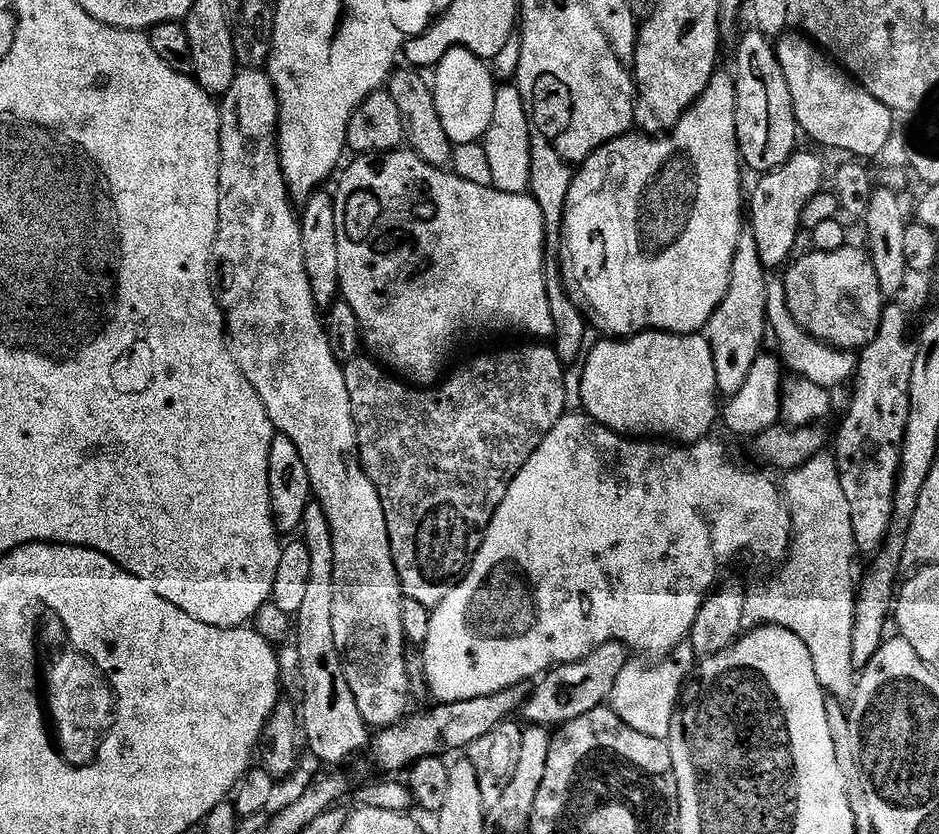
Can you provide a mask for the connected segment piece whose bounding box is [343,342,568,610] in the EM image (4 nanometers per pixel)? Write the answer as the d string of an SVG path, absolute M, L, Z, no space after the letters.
M544 342L525 344L528 344L525 348L512 348L509 352L496 352L493 356L480 356L477 360L462 365L448 381L445 379L443 383L431 390L425 390L420 386L408 387L403 379L389 374L375 359L369 358L367 355L364 355L365 357L360 356L357 360L343 365L346 390L350 390L350 402L356 423L356 433L358 434L360 464L370 478L374 490L378 490L378 498L382 502L382 510L386 514L392 557L394 558L394 566L398 570L400 585L403 586L404 595L407 599L422 602L422 606L426 606L429 610L441 604L453 581L467 573L469 564L482 546L484 531L490 526L498 506L506 498L506 490L512 485L514 478L522 470L522 466L526 466L530 454L534 454L534 450L538 450L538 446L546 438L546 434L550 434L550 430L554 430L556 423L566 415L568 403L564 389L566 368L560 363L555 347Z

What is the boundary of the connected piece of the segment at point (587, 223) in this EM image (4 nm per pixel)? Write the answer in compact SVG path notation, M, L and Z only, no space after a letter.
M718 70L710 78L708 88L699 100L686 110L671 132L657 138L652 134L629 134L619 136L609 144L603 144L577 171L566 198L564 225L560 231L558 259L564 289L574 306L586 313L586 320L608 338L627 338L640 332L676 332L680 336L699 333L707 329L708 320L726 298L730 286L730 270L734 266L734 254L738 250L741 232L746 228L746 196L740 193L742 161L736 141L736 77L731 71Z

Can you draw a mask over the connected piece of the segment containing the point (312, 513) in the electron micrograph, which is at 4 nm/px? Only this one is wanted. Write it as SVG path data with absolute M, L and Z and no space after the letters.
M311 503L306 508L303 515L303 522L300 527L304 544L310 551L310 585L307 586L305 601L302 602L302 610L296 615L294 626L294 640L298 644L298 662L300 664L300 676L302 678L302 688L304 690L303 704L300 710L302 717L302 730L306 746L324 764L340 764L343 760L348 760L358 752L367 749L370 742L370 729L358 712L358 704L354 699L354 694L350 691L349 683L346 680L345 670L342 666L341 656L334 645L334 546L333 534L330 530L329 520L320 504Z

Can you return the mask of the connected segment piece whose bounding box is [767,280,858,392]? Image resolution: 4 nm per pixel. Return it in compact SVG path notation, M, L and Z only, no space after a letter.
M774 280L769 283L767 292L767 318L769 331L775 334L776 352L783 367L801 379L814 382L818 387L835 391L842 384L847 384L857 372L857 355L851 351L832 348L820 340L806 334L790 314L783 281Z

